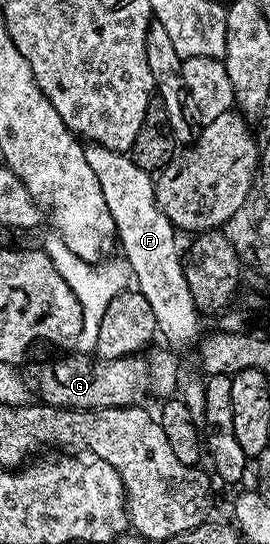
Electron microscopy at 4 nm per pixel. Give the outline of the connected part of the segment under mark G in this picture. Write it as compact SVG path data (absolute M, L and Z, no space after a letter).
M90 354L67 355L55 371L51 367L39 367L35 379L39 382L42 402L62 411L88 411L106 407L134 407L149 395L147 364L139 355L127 355L124 359L96 361Z

